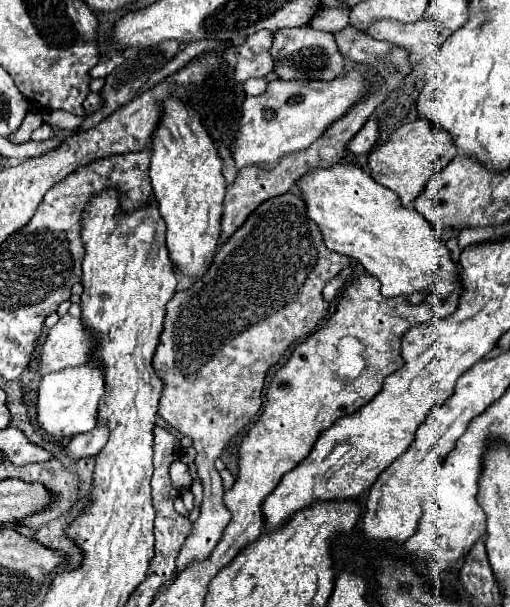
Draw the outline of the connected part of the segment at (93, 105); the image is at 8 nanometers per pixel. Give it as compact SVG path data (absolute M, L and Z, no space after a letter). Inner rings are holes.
M90 92L87 98L85 99L83 106L86 111L86 115L94 113L94 111L100 110L100 107L103 105L103 100L99 93Z

